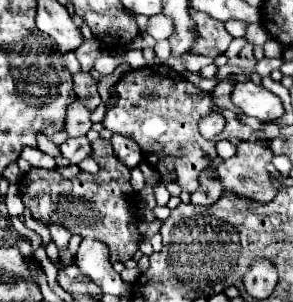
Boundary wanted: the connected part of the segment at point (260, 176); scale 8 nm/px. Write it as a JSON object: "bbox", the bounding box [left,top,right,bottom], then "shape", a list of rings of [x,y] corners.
{"bbox":[218,142,276,202],"shape":[[[240,142],[236,156],[218,166],[218,176],[224,190],[256,202],[274,200],[276,188],[268,170],[272,158],[274,154],[266,142]]]}

